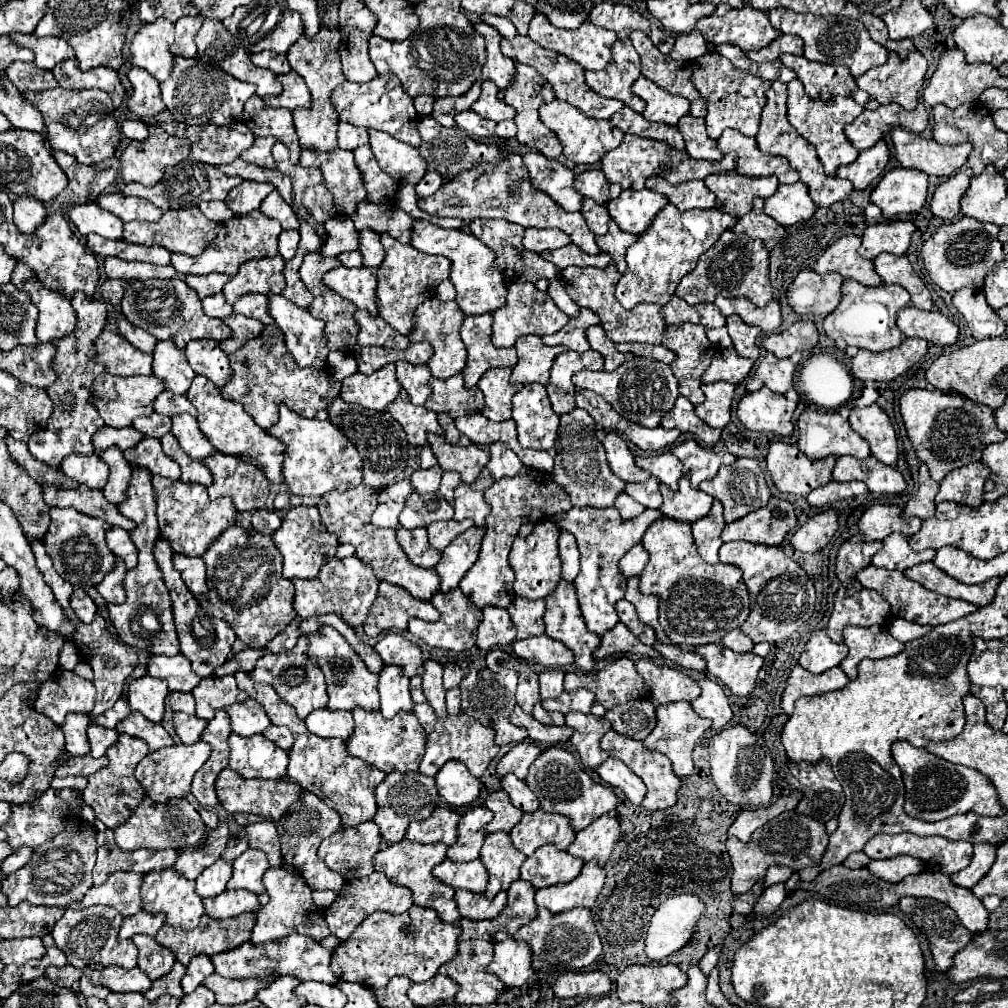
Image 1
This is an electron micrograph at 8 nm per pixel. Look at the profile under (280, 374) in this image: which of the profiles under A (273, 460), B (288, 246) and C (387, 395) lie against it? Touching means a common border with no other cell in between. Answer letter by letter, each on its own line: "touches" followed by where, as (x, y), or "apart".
A: touches (243, 409)
B: apart
C: touches (340, 388)

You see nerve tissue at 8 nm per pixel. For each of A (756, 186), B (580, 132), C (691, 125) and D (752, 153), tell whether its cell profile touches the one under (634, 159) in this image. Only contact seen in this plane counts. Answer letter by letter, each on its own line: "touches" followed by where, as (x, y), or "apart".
A: touches (718, 172)
B: touches (613, 148)
C: touches (702, 159)
D: touches (735, 157)

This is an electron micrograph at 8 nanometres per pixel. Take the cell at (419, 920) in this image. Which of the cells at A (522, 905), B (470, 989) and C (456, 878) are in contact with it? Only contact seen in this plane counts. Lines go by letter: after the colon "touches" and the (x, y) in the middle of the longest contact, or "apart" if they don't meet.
A: touches (460, 930)
B: touches (453, 957)
C: apart

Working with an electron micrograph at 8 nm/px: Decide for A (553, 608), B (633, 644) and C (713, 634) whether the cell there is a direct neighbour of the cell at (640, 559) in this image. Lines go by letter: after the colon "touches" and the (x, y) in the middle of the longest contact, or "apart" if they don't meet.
A: apart
B: apart
C: touches (647, 559)

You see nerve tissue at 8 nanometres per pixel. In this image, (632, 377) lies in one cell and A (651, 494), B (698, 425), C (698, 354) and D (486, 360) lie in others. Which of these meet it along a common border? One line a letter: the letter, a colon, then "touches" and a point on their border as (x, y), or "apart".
A: apart
B: touches (668, 410)
C: touches (675, 378)
D: apart

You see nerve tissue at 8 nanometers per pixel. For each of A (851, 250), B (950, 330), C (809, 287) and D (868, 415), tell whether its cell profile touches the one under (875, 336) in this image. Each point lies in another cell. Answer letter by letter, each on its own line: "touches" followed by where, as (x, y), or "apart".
A: touches (861, 282)
B: touches (896, 318)
C: touches (839, 303)
D: apart

